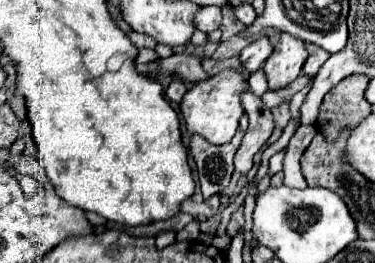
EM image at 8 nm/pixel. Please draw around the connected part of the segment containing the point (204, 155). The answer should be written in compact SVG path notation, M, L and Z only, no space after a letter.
M244 116L240 120L240 126L238 126L238 132L234 134L234 138L220 146L210 144L202 136L190 136L190 152L196 160L198 182L200 182L200 190L206 200L212 194L222 192L230 184L232 172L234 172L232 160L242 142L246 128L248 128L248 116Z

